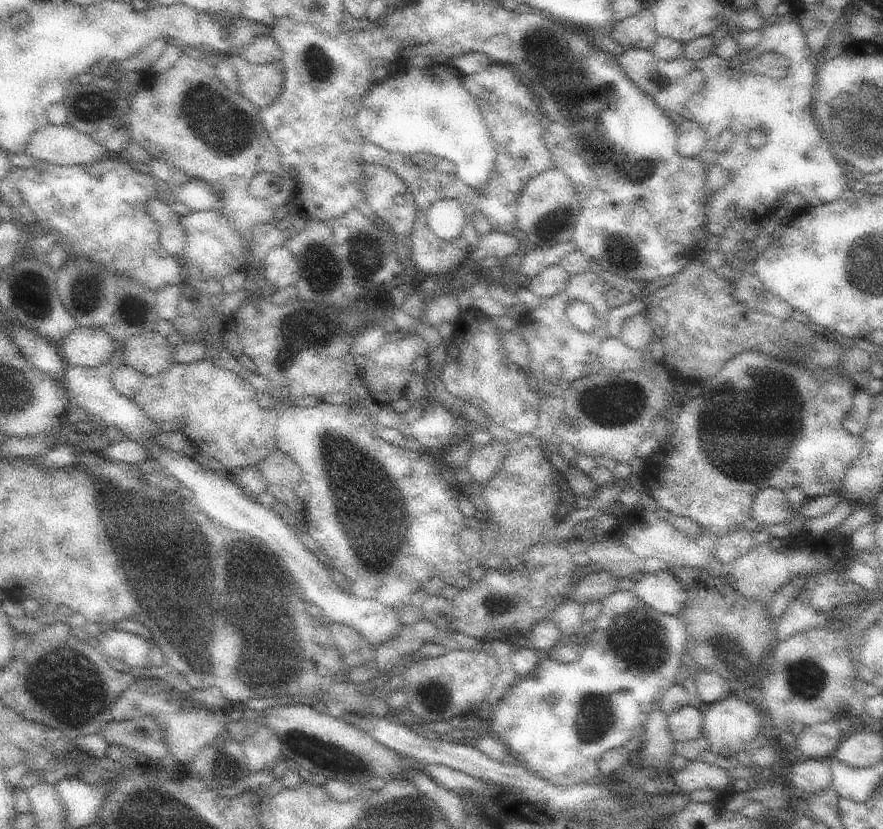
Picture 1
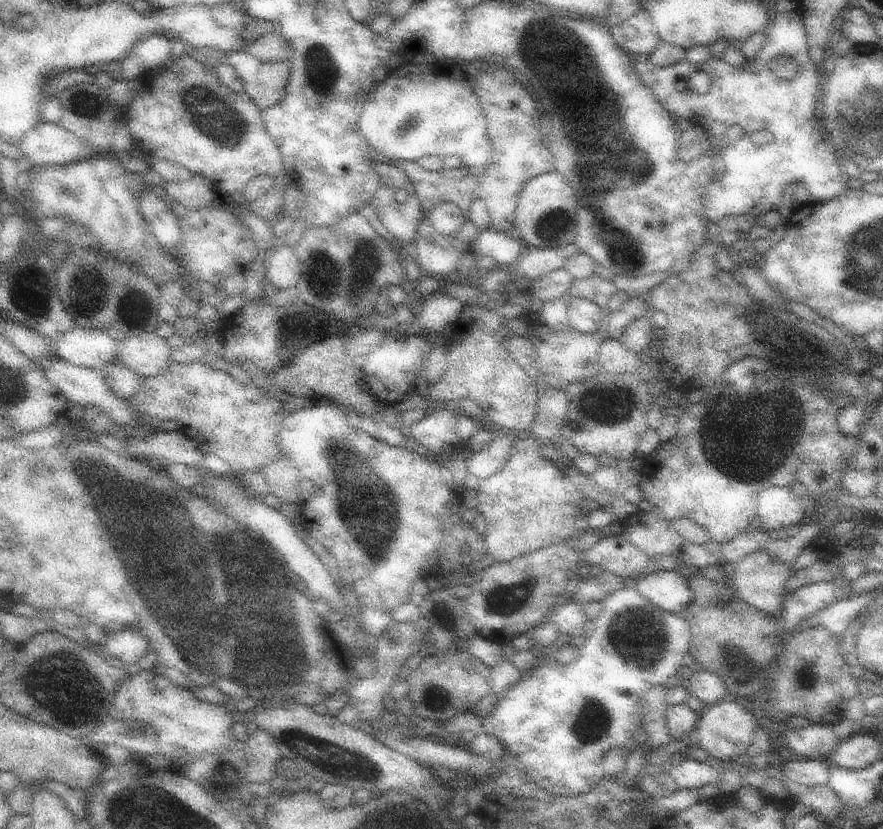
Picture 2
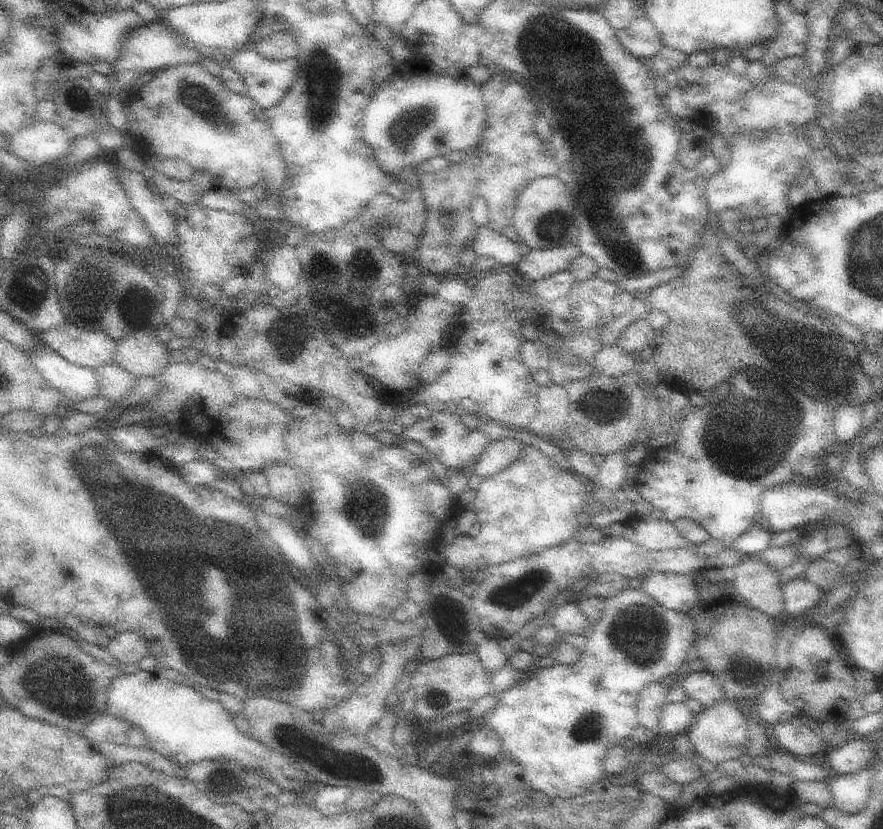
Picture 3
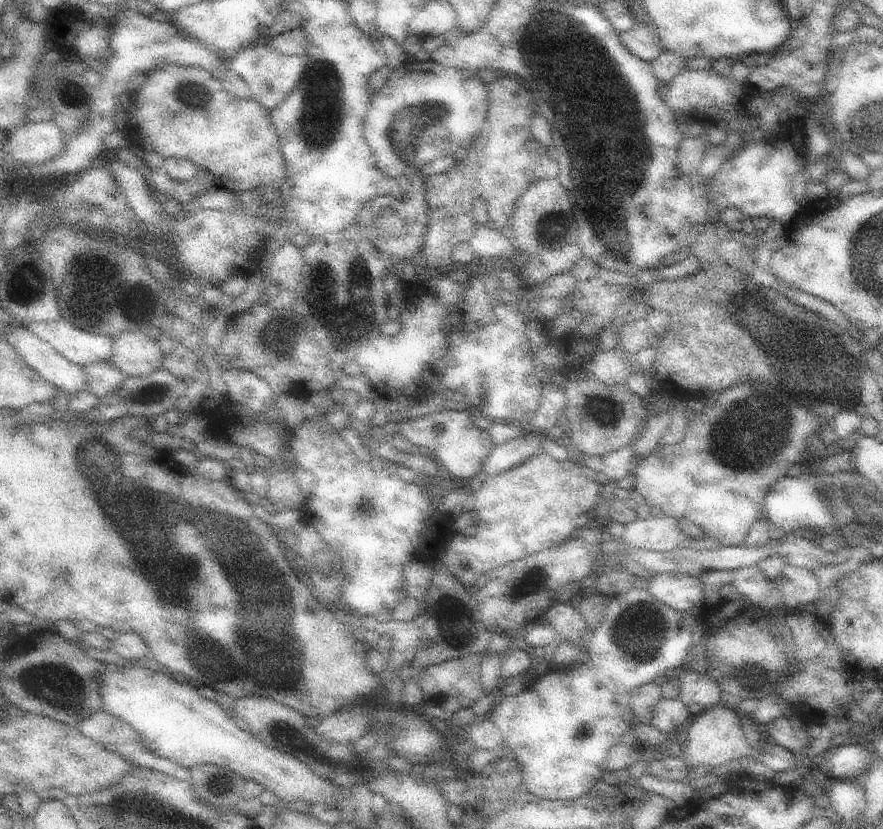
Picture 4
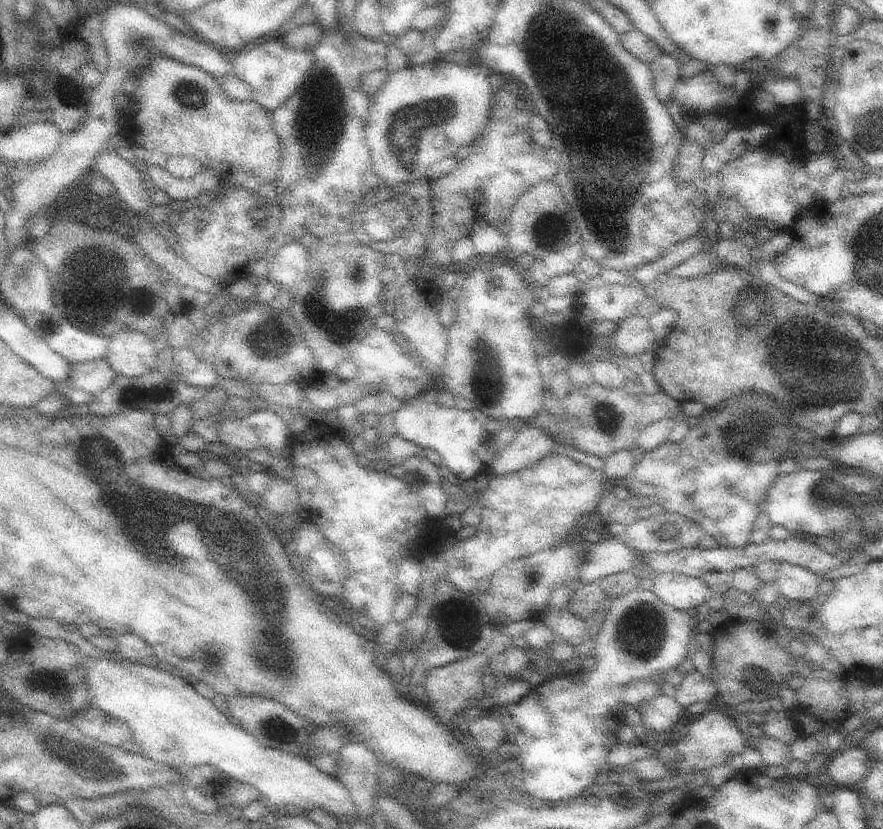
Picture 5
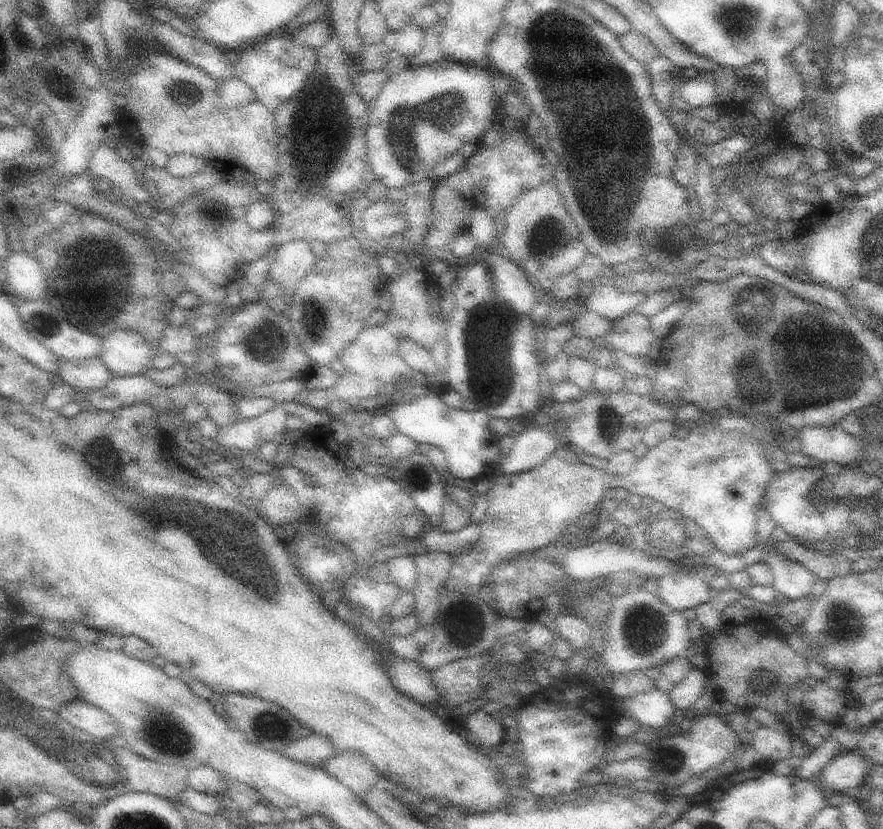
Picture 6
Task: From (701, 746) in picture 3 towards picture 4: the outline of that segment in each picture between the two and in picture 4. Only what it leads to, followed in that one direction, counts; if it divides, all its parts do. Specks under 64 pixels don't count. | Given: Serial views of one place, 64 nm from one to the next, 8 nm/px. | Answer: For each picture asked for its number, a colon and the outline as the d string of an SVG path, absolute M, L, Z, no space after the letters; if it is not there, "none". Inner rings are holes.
4: M723 702L715 704L713 708L705 708L705 712L701 712L699 716L691 718L691 722L687 724L687 742L685 746L681 746L681 758L695 768L697 764L707 766L709 770L713 770L715 766L725 766L731 760L745 760L751 754L751 744L747 742L747 736L741 728L741 720L739 714L731 708L727 708Z

